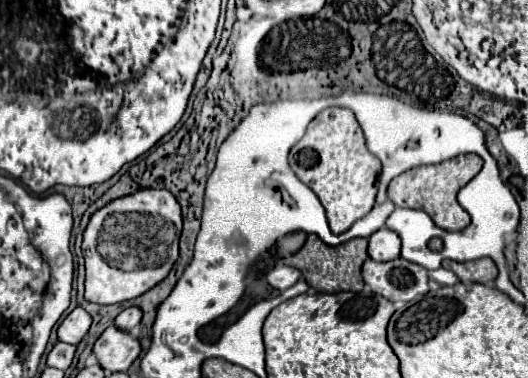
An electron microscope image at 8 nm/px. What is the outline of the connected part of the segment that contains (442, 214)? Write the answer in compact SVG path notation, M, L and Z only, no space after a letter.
M474 153L458 155L454 159L448 159L438 165L422 165L410 171L404 171L402 175L394 177L388 185L388 197L398 207L410 207L410 209L422 209L430 215L430 219L446 231L460 231L470 225L470 215L460 207L456 201L456 193L460 187L464 187L478 171L482 169L482 159Z

